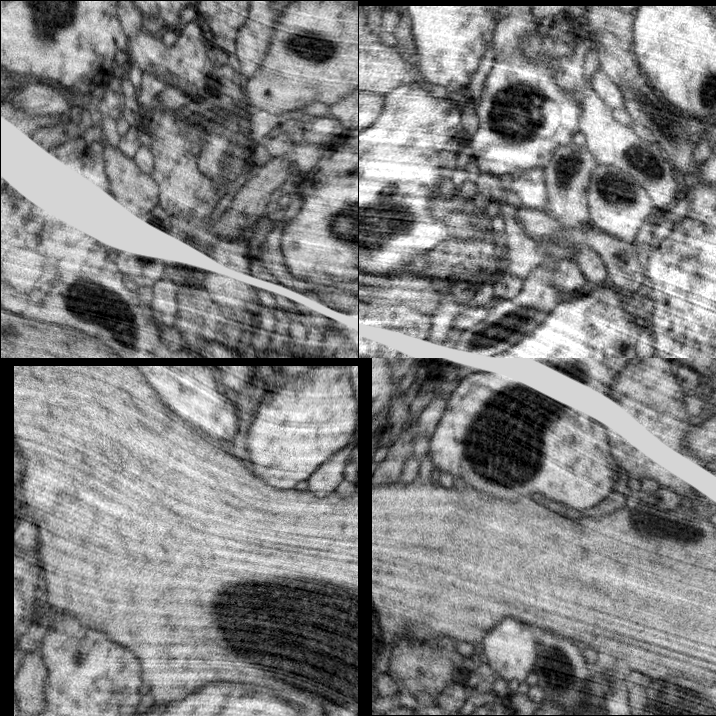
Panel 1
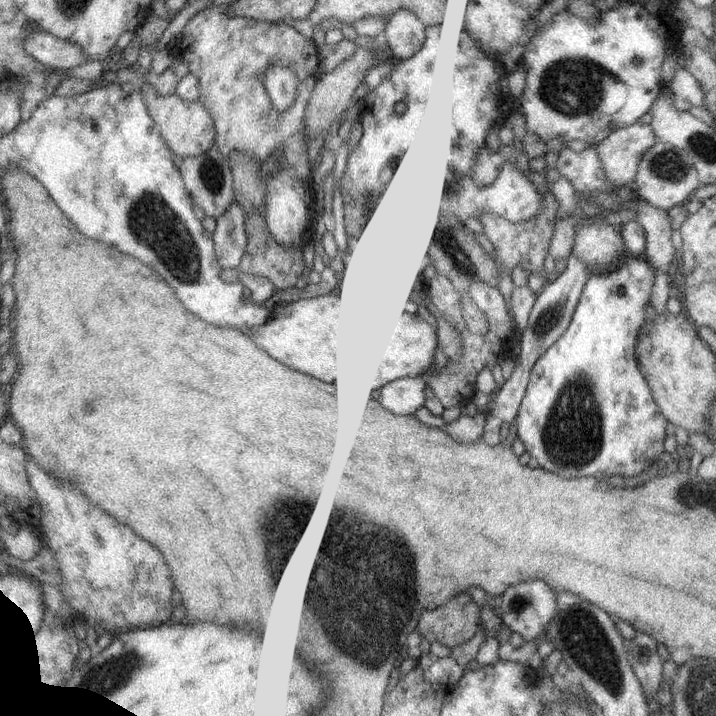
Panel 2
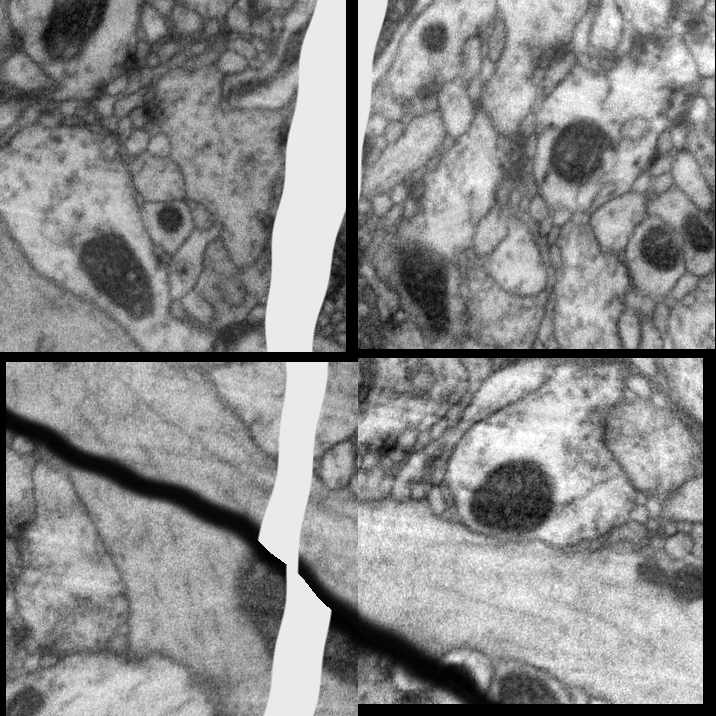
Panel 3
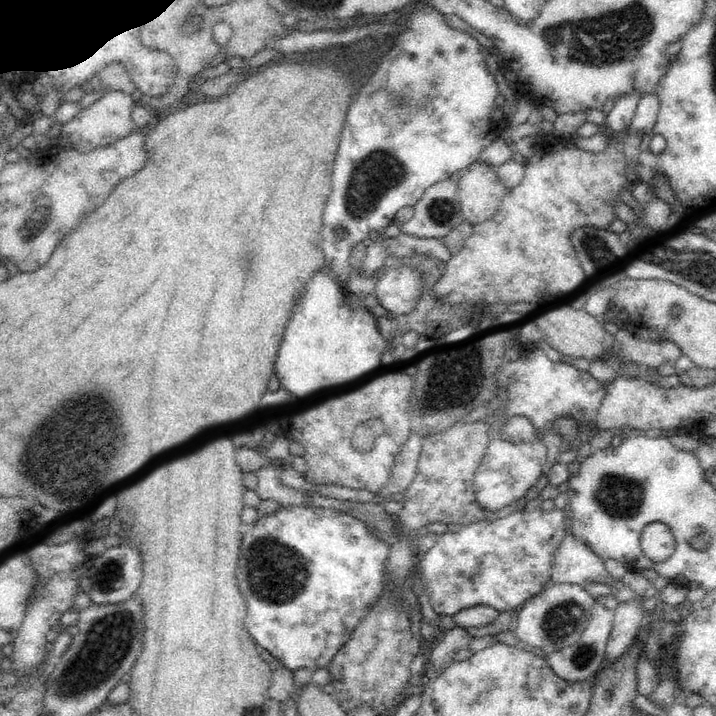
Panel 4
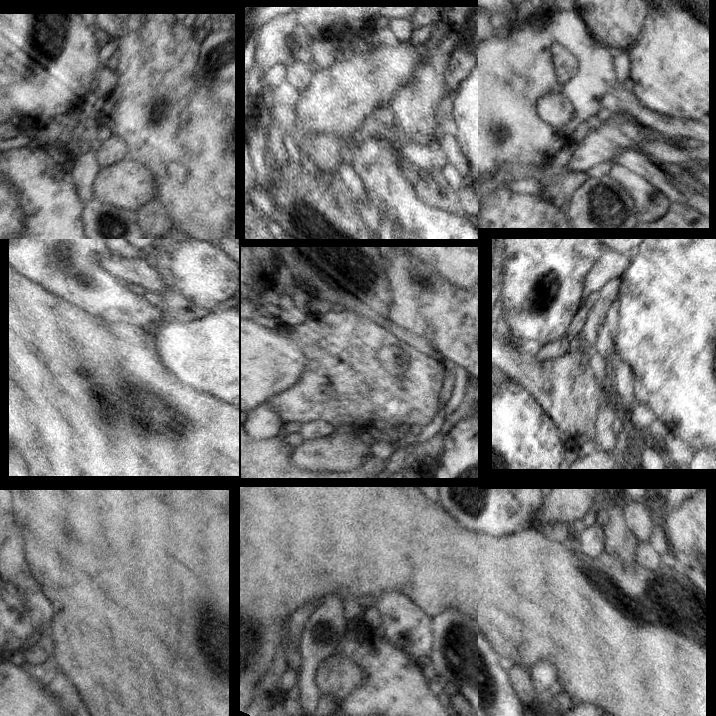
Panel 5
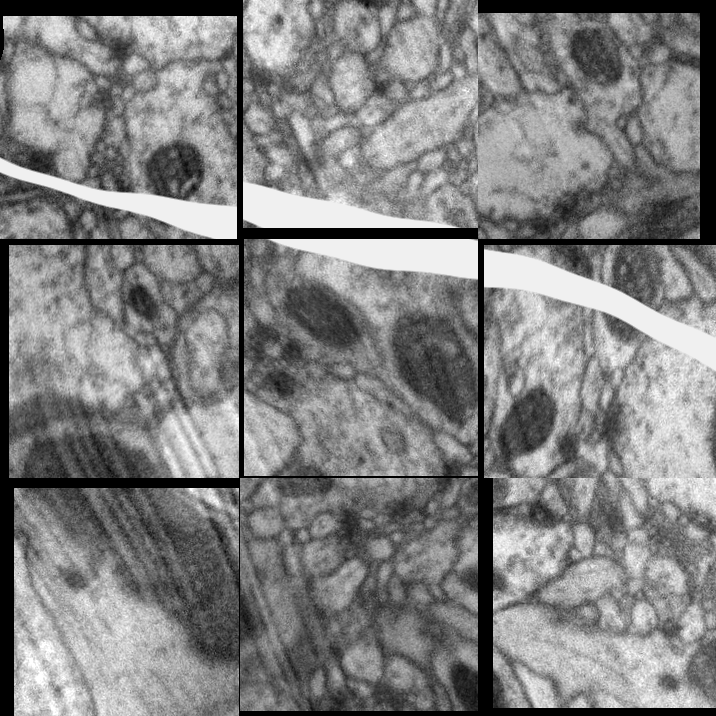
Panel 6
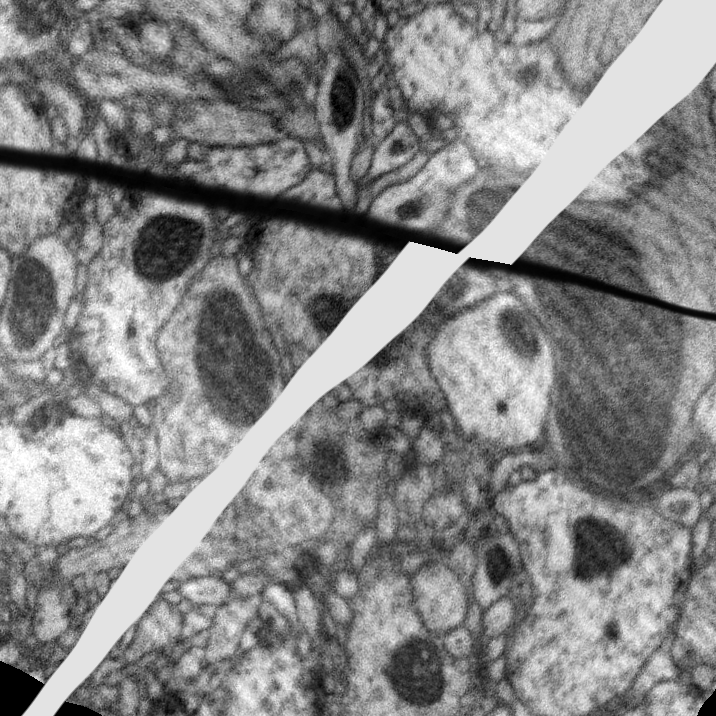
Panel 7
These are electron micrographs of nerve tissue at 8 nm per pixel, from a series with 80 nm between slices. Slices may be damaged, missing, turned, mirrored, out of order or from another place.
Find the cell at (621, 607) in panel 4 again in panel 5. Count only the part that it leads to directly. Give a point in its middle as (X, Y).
(635, 160)

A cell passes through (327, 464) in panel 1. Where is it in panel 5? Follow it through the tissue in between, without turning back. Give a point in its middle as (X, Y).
(263, 425)

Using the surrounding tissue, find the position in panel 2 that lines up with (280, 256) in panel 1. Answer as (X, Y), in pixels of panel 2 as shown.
(336, 212)

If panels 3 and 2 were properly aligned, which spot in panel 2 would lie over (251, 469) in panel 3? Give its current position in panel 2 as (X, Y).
(306, 390)

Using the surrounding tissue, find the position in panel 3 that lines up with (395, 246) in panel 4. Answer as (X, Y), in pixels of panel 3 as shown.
(184, 274)

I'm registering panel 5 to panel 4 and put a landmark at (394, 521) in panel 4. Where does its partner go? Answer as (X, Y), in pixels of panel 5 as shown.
(472, 370)

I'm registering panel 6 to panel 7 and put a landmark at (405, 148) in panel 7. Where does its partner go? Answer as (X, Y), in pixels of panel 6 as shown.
(356, 653)

